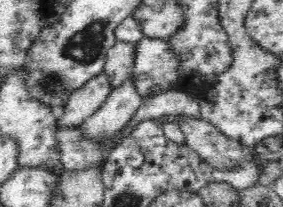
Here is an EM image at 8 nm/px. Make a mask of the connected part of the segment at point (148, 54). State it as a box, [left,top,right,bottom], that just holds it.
[131,35,179,97]

